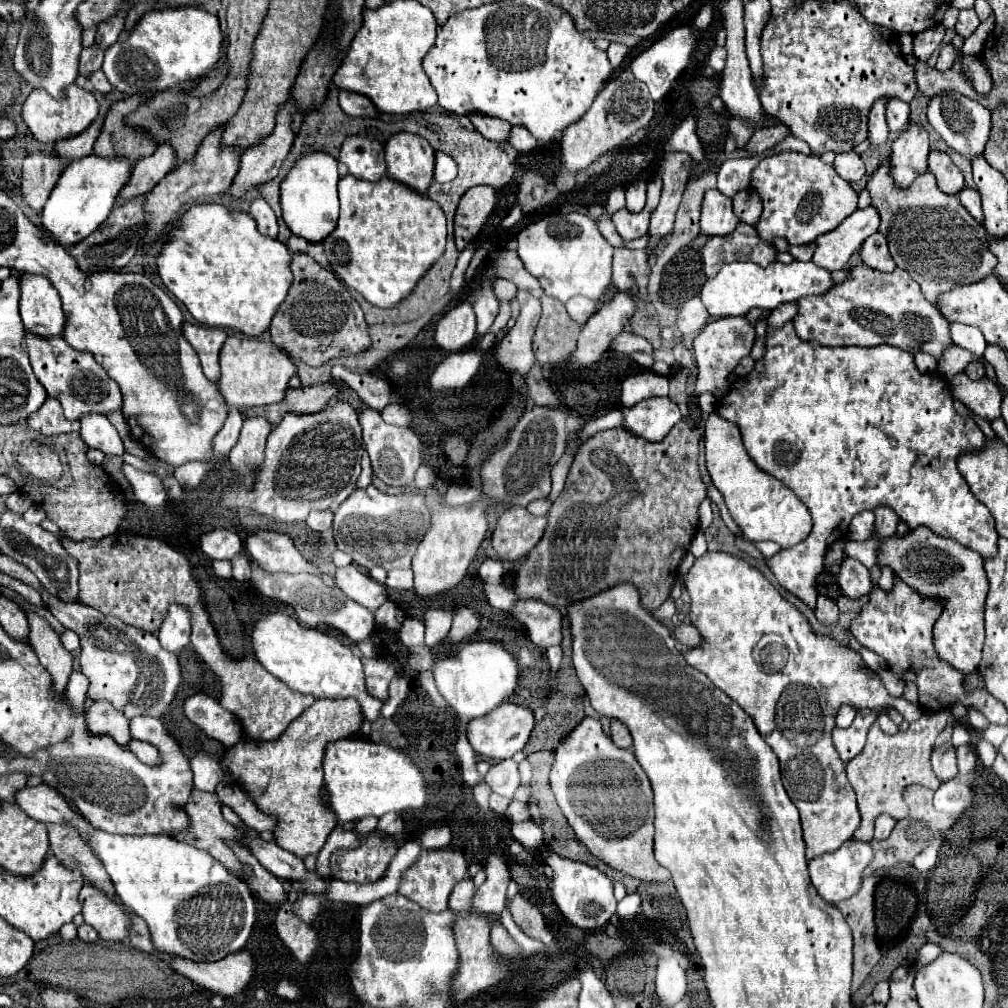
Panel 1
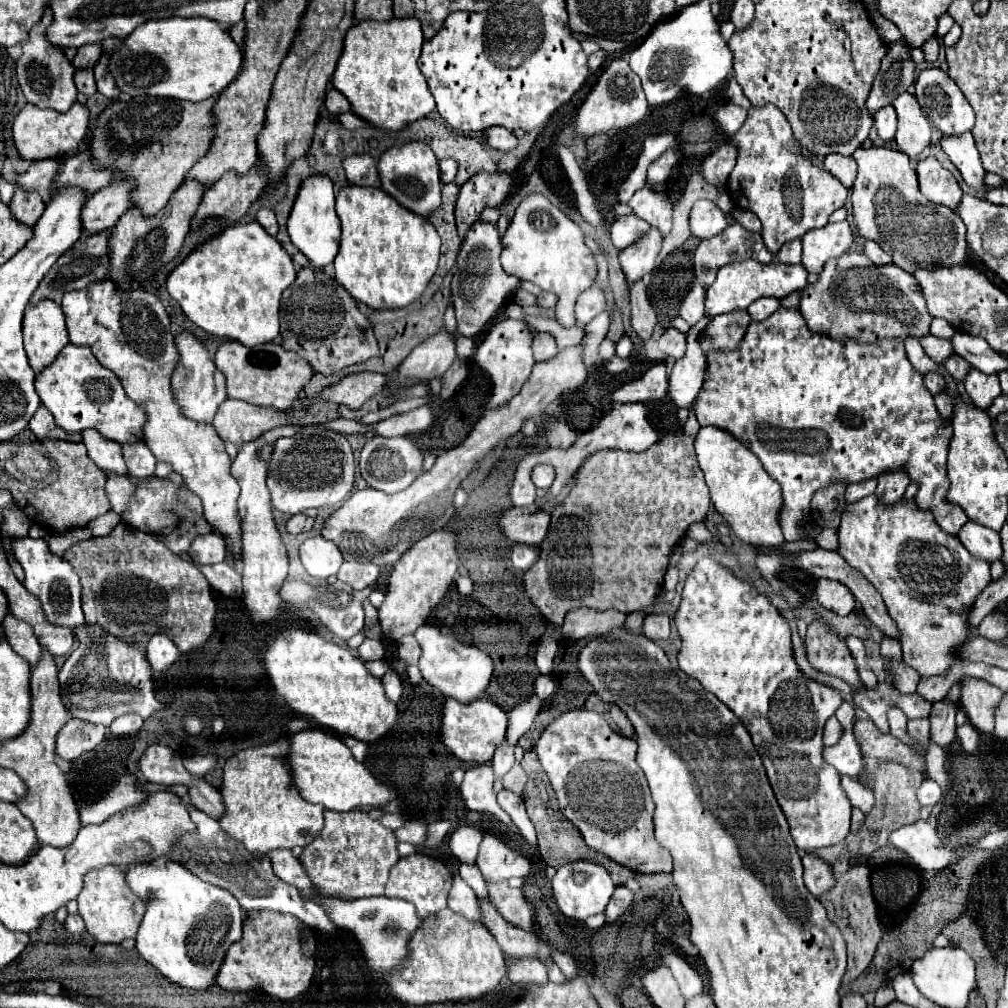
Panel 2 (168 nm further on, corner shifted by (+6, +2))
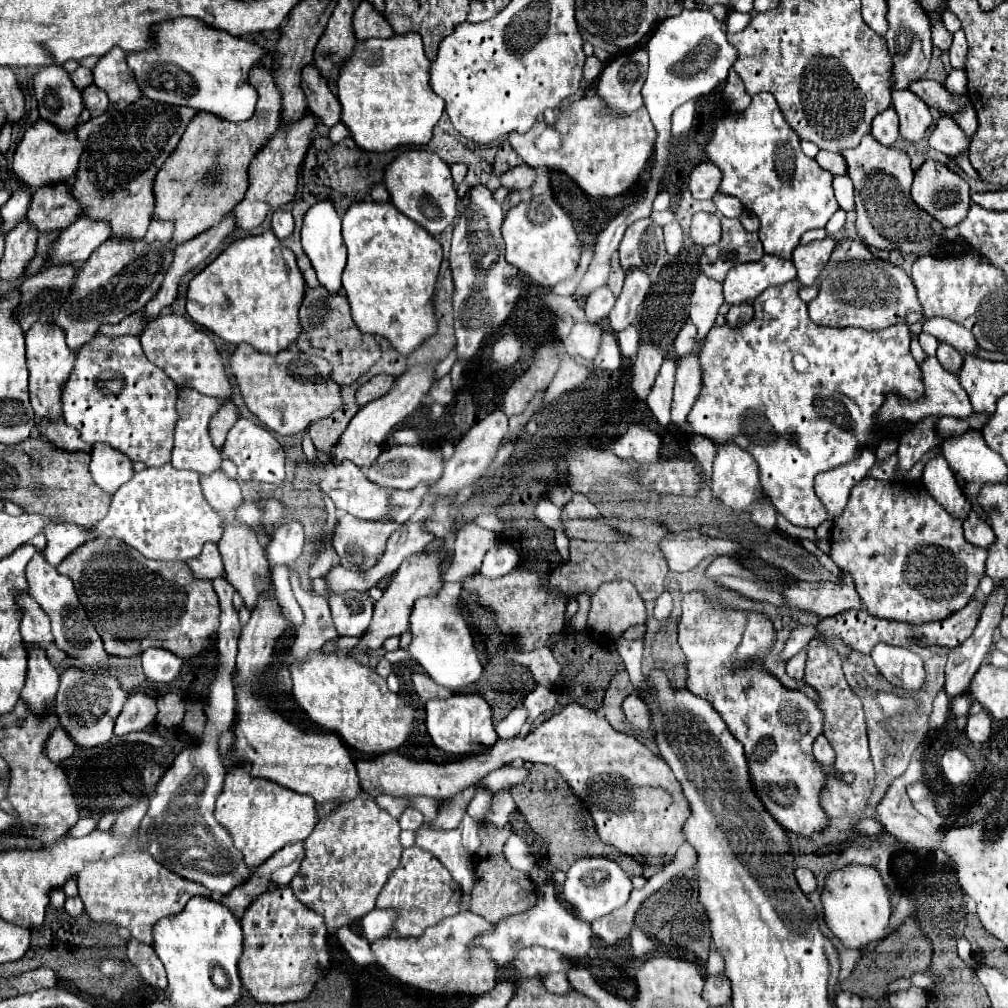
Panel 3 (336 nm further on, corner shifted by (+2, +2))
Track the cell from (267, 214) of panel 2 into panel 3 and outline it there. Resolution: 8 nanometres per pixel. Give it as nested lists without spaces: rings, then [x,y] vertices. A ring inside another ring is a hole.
[[[274,211],[272,213],[272,231],[276,233],[278,239],[286,239],[294,229],[294,219],[292,219],[292,213],[290,211]]]

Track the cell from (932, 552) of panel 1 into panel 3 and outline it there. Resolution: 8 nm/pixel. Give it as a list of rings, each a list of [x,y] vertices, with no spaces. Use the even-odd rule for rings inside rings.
[[[866,477],[852,489],[844,513],[830,529],[830,559],[852,575],[868,613],[878,619],[902,621],[908,625],[942,621],[962,609],[974,597],[986,573],[986,557],[988,549],[964,541],[962,521],[952,519],[944,507],[928,495],[922,481],[888,483]]]

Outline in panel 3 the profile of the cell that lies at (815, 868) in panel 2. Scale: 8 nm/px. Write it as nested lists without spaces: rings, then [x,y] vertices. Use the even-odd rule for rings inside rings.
[[[806,867],[796,869],[796,879],[798,879],[800,889],[802,889],[806,895],[810,895],[810,893],[816,891],[816,875],[814,875],[810,869],[806,869]]]

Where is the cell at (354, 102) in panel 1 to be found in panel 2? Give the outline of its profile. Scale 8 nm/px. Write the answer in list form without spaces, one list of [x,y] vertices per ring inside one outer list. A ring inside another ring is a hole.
[[[328,89],[328,91],[326,91],[324,105],[326,105],[328,113],[332,113],[332,115],[340,115],[340,113],[350,111],[350,103],[348,103],[346,97],[344,97],[342,93],[338,93],[336,89]]]

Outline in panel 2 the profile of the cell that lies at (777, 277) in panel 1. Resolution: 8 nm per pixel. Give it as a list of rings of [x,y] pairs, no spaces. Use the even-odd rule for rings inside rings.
[[[742,261],[742,263],[730,263],[724,265],[718,271],[716,281],[706,291],[706,315],[716,317],[720,313],[728,313],[734,309],[746,309],[750,303],[754,303],[760,297],[786,297],[794,291],[800,291],[808,285],[808,273],[802,269],[802,265],[790,265],[772,261],[768,265],[762,265],[758,261]]]

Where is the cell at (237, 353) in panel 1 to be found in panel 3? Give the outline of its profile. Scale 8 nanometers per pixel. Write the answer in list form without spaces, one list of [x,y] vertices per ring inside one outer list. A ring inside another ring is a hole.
[[[242,343],[230,355],[230,369],[236,377],[238,389],[246,407],[272,431],[280,435],[294,435],[304,431],[312,421],[328,417],[342,405],[340,387],[330,377],[330,365],[322,357],[284,349],[278,355],[260,353]]]

